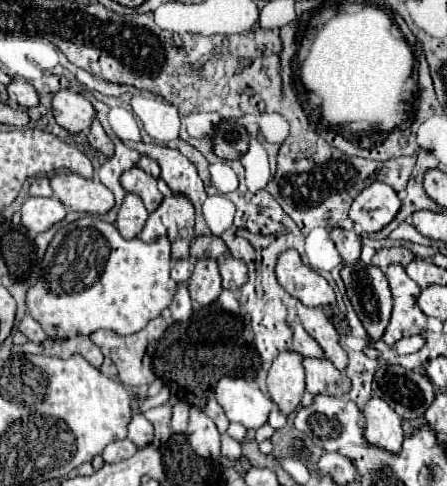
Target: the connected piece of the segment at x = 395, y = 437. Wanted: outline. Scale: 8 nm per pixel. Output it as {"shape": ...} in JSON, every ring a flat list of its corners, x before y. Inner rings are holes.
{"shape":[[372,396,364,408,366,432,364,438,368,444,384,448,386,452,400,452,402,448,402,420,400,416,378,396]]}

